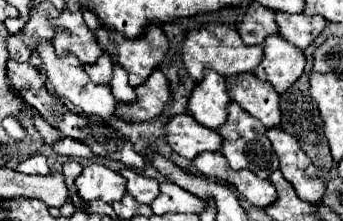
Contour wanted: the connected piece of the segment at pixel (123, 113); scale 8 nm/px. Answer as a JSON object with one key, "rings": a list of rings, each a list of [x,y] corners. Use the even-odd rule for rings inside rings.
{"rings":[[[156,69],[148,81],[140,87],[136,87],[138,101],[132,109],[126,109],[126,105],[118,105],[116,115],[126,121],[152,121],[158,115],[162,115],[164,107],[172,101],[168,79],[160,69]]]}

